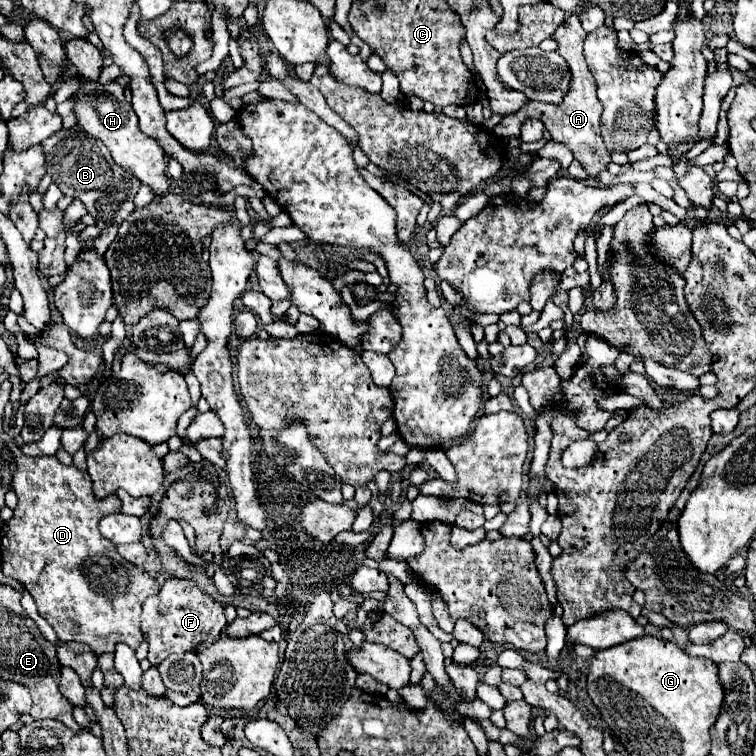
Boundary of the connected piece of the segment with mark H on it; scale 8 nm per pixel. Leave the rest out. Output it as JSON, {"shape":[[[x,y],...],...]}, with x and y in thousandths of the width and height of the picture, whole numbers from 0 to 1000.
{"shape":[[[115,106],[110,124],[104,122],[99,127],[102,127],[102,135],[99,135],[97,148],[104,159],[104,164],[123,183],[134,185],[144,196],[152,217],[171,225],[187,243],[197,246],[205,254],[205,259],[216,259],[226,249],[226,241],[221,235],[221,204],[216,201],[216,196],[210,193],[208,185],[192,180],[184,172],[181,153],[173,143],[173,138],[165,132],[160,114],[155,108],[131,111],[131,108]]]}

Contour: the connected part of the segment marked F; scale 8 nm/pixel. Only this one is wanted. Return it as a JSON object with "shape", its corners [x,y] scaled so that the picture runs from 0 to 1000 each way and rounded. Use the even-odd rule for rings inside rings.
{"shape":[[[221,765],[210,786],[192,794],[187,810],[187,839],[197,849],[194,873],[202,881],[210,881],[216,870],[224,865],[269,862],[271,857],[276,857],[282,849],[292,844],[298,828],[300,820],[295,812],[295,802],[287,794],[282,794],[276,786],[263,780],[263,775],[255,767]]]}

